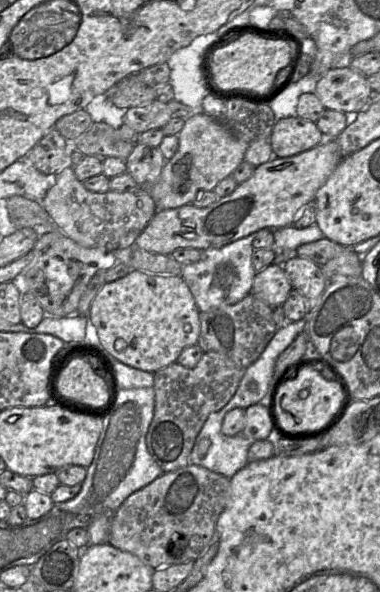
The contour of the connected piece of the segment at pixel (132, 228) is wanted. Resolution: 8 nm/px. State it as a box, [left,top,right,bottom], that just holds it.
[42,166,158,251]

